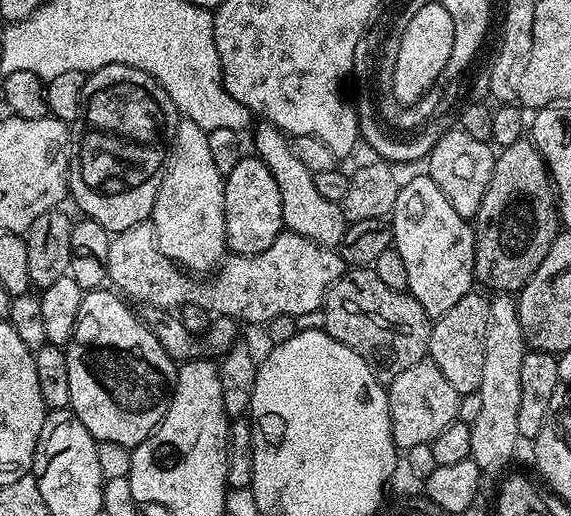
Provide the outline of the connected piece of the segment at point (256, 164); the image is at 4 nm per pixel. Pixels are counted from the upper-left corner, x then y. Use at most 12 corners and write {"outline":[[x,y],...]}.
{"outline":[[258,156],[223,179],[231,254],[284,233],[281,192]]}

